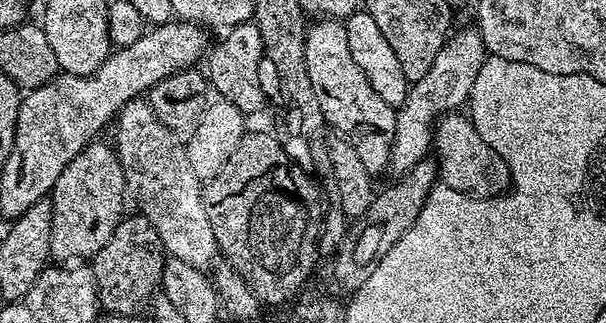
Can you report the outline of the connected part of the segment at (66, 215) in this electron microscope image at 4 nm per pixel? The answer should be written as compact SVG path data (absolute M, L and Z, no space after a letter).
M93 141L57 177L50 193L53 229L49 233L50 258L59 265L71 265L74 259L90 261L113 237L117 225L125 218L123 202L129 192L121 169L119 152L110 142Z

